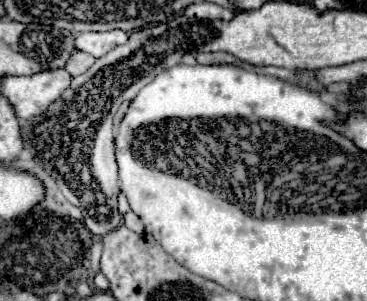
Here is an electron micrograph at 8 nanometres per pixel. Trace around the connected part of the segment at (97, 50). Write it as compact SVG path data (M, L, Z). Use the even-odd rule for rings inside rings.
M104 31L104 33L78 33L74 39L74 45L80 51L86 51L94 57L106 55L116 45L122 45L128 41L128 35L124 31Z

